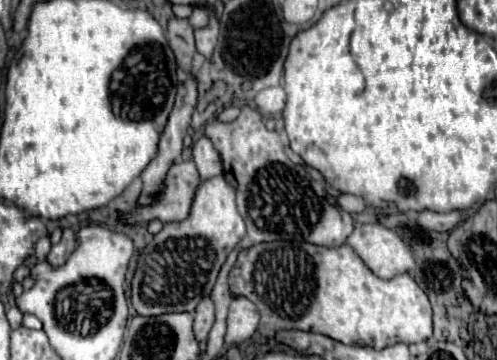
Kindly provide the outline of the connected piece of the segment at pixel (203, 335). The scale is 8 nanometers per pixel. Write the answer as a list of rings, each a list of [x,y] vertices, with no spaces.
[[[206,297],[202,299],[202,303],[198,303],[196,317],[194,317],[194,335],[198,343],[206,343],[212,323],[214,323],[214,303],[210,297]]]

